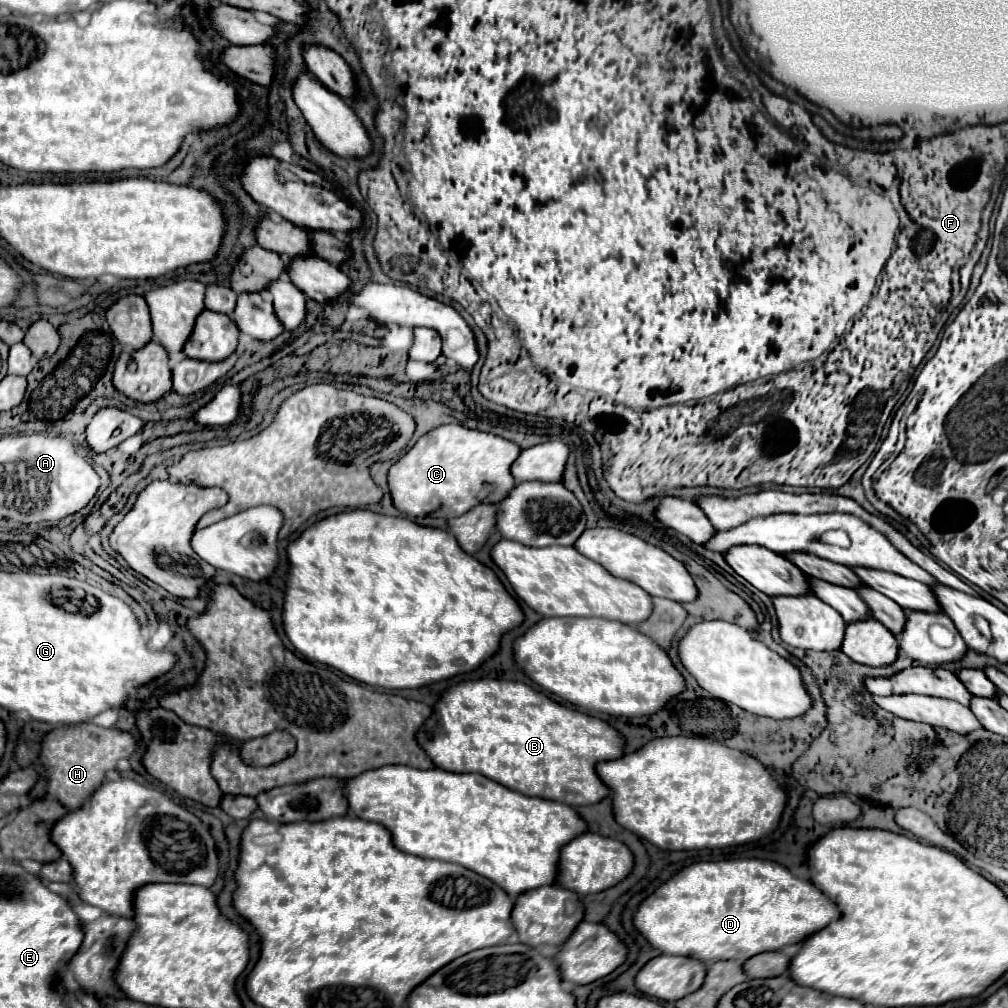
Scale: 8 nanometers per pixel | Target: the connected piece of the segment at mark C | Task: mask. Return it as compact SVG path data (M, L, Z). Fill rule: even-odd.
M443 424L437 426L435 430L429 430L427 434L423 434L415 446L401 454L397 462L393 462L393 466L387 472L387 482L389 482L389 494L393 500L393 506L411 518L425 518L425 516L433 516L433 518L457 518L461 514L465 514L469 508L473 508L479 502L499 502L503 496L507 496L507 492L515 486L515 480L509 472L513 460L519 456L521 448L501 436L495 434L487 434L487 432L479 432L479 430L469 430L461 424Z

